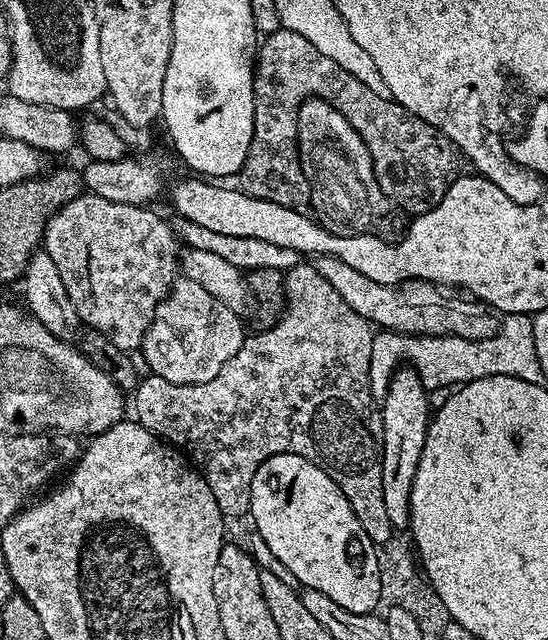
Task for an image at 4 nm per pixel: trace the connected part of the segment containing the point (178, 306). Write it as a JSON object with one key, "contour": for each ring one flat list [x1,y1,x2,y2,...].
{"contour":[[178,277,141,341,140,353,145,354,148,373,163,376,171,384,203,384,211,380,245,343,247,329,241,321,242,315,231,312,227,304,219,304,207,288,190,278]]}

